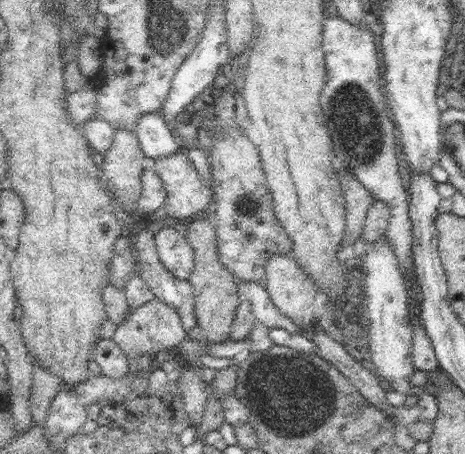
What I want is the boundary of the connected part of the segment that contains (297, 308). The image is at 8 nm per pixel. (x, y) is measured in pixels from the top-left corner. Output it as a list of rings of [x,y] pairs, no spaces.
[[[290,253],[270,257],[266,261],[266,273],[264,275],[266,275],[264,287],[266,287],[266,293],[272,299],[274,307],[282,315],[286,315],[296,327],[302,327],[304,331],[314,329],[312,327],[312,319],[314,319],[314,315],[312,315],[312,301],[314,301],[314,295],[318,293],[316,291],[316,283],[310,281],[310,277],[306,277],[306,273],[300,271],[300,267],[290,257]]]

